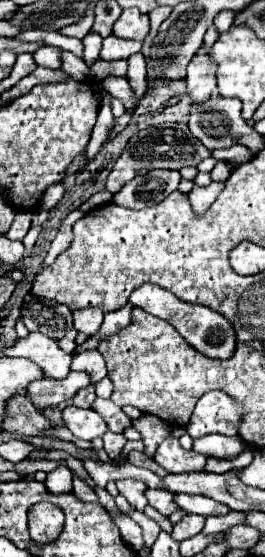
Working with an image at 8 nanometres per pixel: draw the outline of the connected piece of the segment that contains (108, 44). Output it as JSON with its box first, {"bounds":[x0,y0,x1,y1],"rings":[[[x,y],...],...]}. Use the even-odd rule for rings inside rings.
{"bounds":[100,36,142,60],"rings":[[[108,36],[108,38],[104,38],[100,56],[104,60],[126,60],[132,54],[140,52],[140,48],[142,48],[142,42],[138,42],[138,40],[122,40],[118,36]]]}

